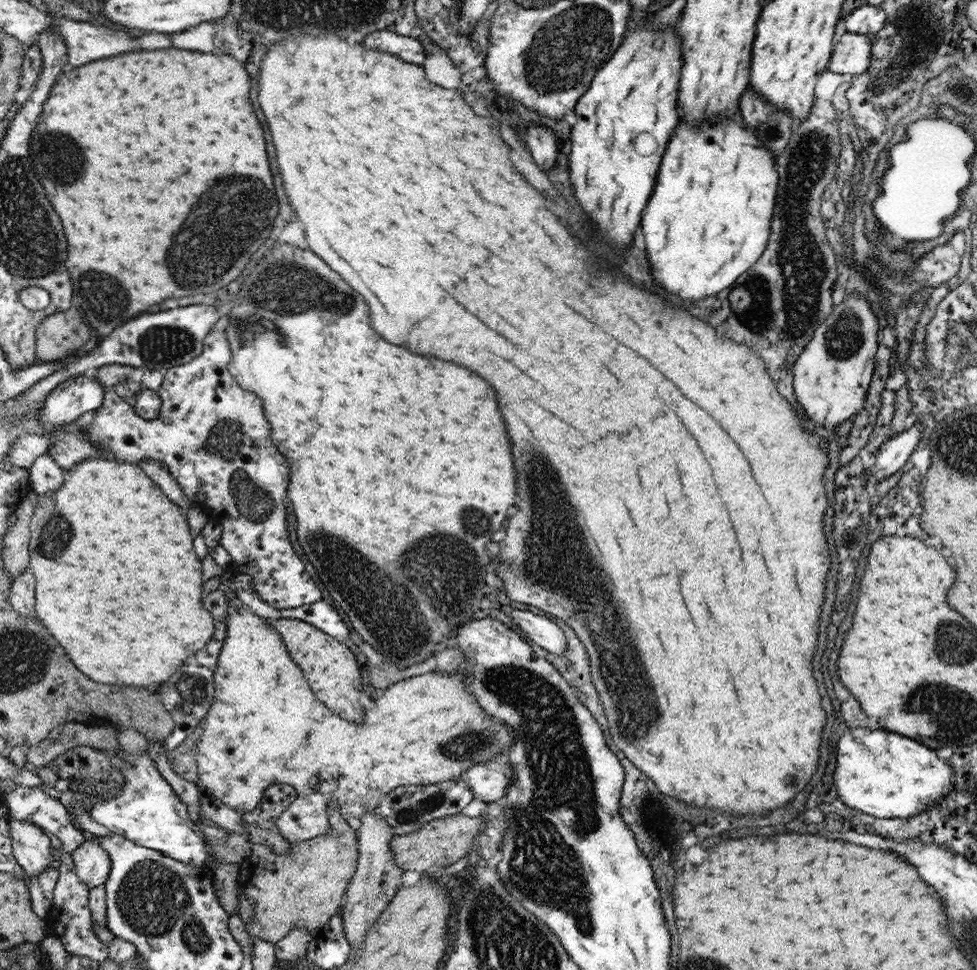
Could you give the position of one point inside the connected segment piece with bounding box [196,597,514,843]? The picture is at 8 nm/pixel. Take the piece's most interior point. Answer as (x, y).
(265, 726)

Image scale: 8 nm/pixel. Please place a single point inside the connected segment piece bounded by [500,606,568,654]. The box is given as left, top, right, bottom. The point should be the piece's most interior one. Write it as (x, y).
(543, 631)

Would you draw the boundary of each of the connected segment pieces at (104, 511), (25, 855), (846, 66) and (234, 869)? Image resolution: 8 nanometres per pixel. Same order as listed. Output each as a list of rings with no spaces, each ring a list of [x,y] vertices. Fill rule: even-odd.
[[[92,458],[76,464],[65,471],[63,485],[58,490],[38,494],[38,502],[31,518],[29,542],[29,568],[36,576],[36,616],[42,624],[48,626],[52,636],[68,648],[68,656],[92,676],[92,680],[102,684],[116,684],[130,687],[145,687],[156,689],[159,683],[166,683],[179,668],[183,666],[186,658],[192,657],[194,652],[202,650],[211,639],[215,631],[214,619],[208,610],[202,606],[202,562],[192,548],[192,534],[188,528],[186,518],[182,516],[180,508],[170,502],[160,490],[158,484],[132,462],[118,460],[102,460]]]
[[[10,818],[9,820],[9,832],[12,838],[13,855],[18,863],[26,869],[27,876],[42,874],[52,861],[51,849],[55,845],[55,841],[36,825],[30,822],[22,822],[15,818]]]
[[[841,30],[832,45],[827,68],[836,74],[853,76],[865,73],[870,65],[869,36]]]
[[[216,862],[212,870],[210,870],[216,896],[218,896],[220,904],[222,904],[222,908],[228,914],[233,914],[239,905],[237,900],[239,895],[239,870],[239,863],[221,864],[219,862]]]

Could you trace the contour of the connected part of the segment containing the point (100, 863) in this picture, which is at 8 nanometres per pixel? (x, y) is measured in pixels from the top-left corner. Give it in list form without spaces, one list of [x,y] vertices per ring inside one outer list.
[[[84,840],[74,853],[75,871],[89,888],[106,884],[111,872],[111,858],[105,848],[96,840]]]

